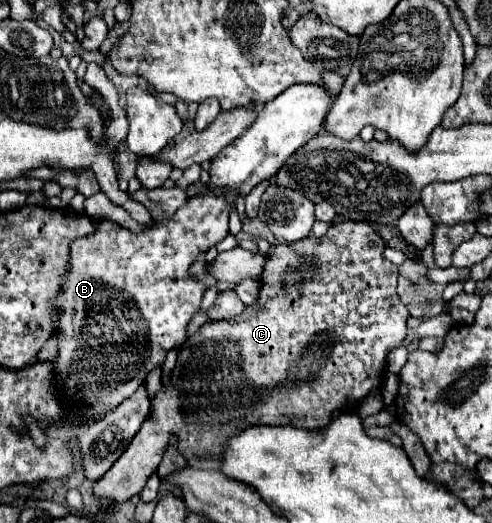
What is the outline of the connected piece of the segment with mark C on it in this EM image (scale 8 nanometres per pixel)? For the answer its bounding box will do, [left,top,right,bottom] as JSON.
[93,221,409,503]

